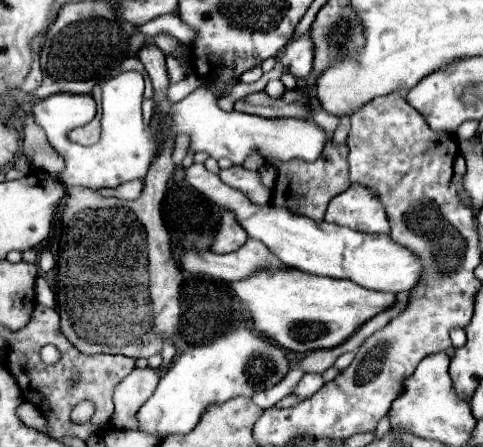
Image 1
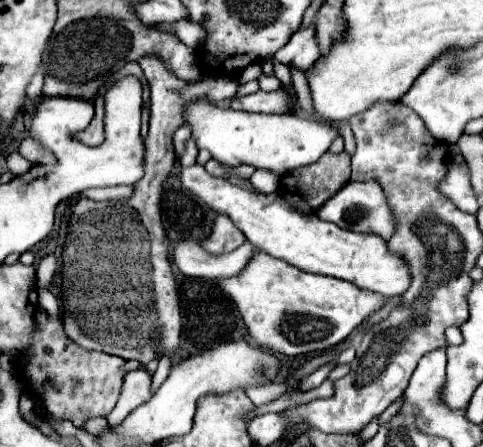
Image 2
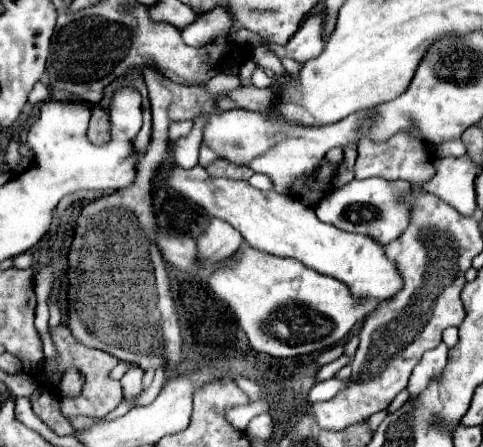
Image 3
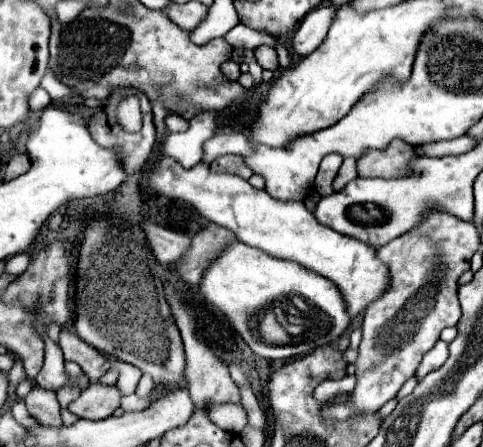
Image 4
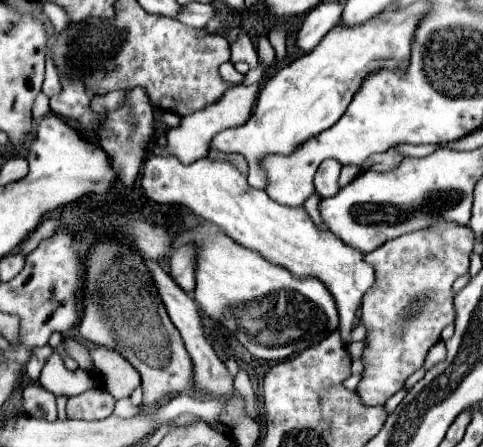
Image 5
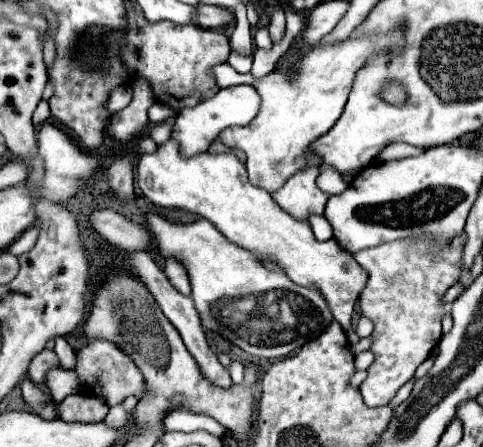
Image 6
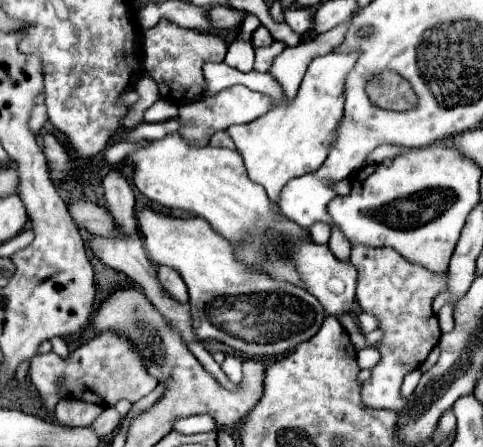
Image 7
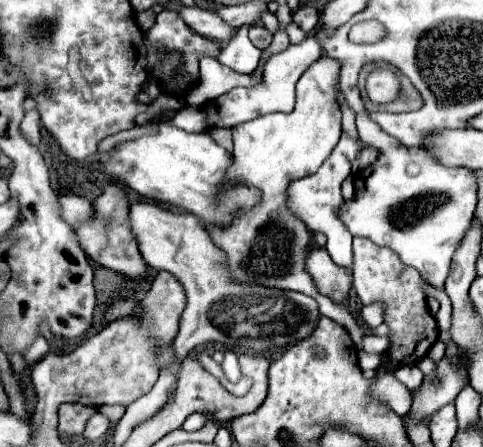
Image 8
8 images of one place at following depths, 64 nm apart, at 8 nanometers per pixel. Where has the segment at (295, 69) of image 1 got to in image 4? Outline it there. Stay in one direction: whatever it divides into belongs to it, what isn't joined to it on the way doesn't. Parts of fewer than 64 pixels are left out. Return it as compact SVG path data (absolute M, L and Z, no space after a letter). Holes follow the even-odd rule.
M318 6L314 8L312 12L308 12L308 16L304 16L300 28L296 30L294 34L294 50L300 54L300 56L308 56L310 52L314 52L320 42L324 40L324 36L328 34L328 28L332 24L336 16L336 8L334 6ZM238 23L224 38L233 49L248 48L254 50L263 44L268 44L273 48L276 45L276 39L274 37L255 31L242 23Z

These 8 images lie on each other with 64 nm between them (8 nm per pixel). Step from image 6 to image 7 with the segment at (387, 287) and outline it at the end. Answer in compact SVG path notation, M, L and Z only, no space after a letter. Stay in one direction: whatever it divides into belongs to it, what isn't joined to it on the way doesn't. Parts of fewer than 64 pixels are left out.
M358 244L352 248L350 262L358 270L356 298L362 310L374 314L384 332L380 342L380 362L372 368L372 378L362 386L362 400L370 408L388 408L400 414L400 408L408 402L400 394L402 380L408 372L416 370L428 356L428 352L440 340L438 318L432 312L432 300L446 288L446 276L428 272L418 264L406 262L394 248L372 248Z

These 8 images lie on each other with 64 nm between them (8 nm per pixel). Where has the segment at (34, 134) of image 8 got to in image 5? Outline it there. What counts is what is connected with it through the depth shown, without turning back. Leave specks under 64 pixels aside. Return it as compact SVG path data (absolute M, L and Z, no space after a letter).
M40 94L34 102L34 108L32 108L32 114L34 114L34 120L42 120L44 116L50 114L50 106L48 106L48 98L44 94Z

